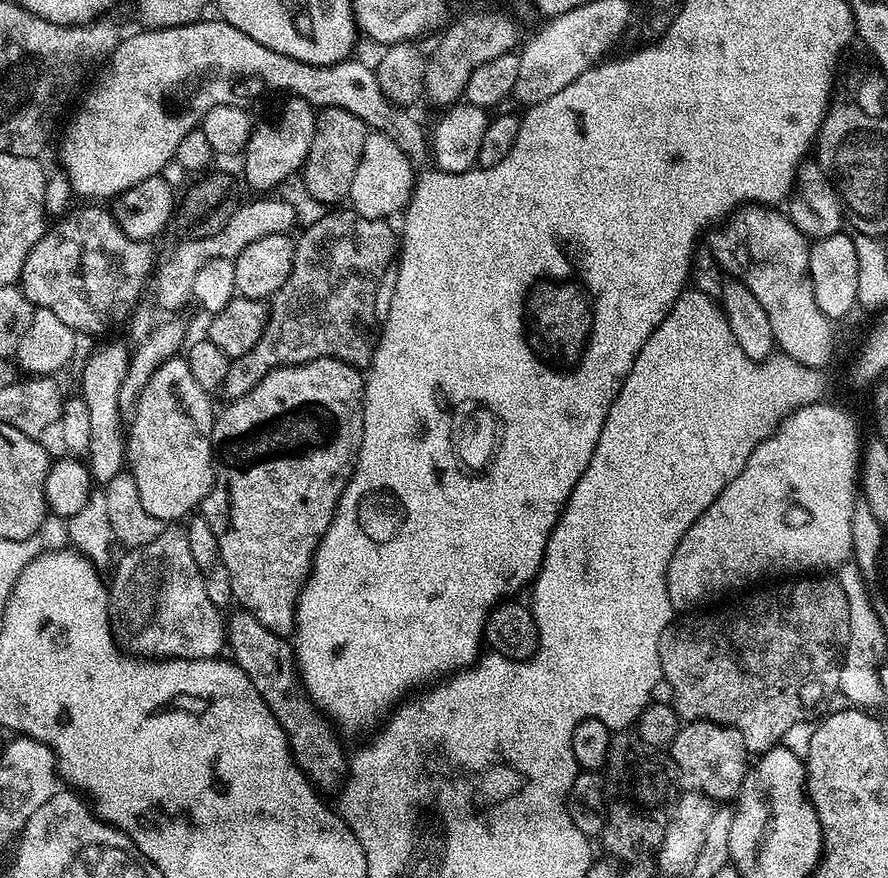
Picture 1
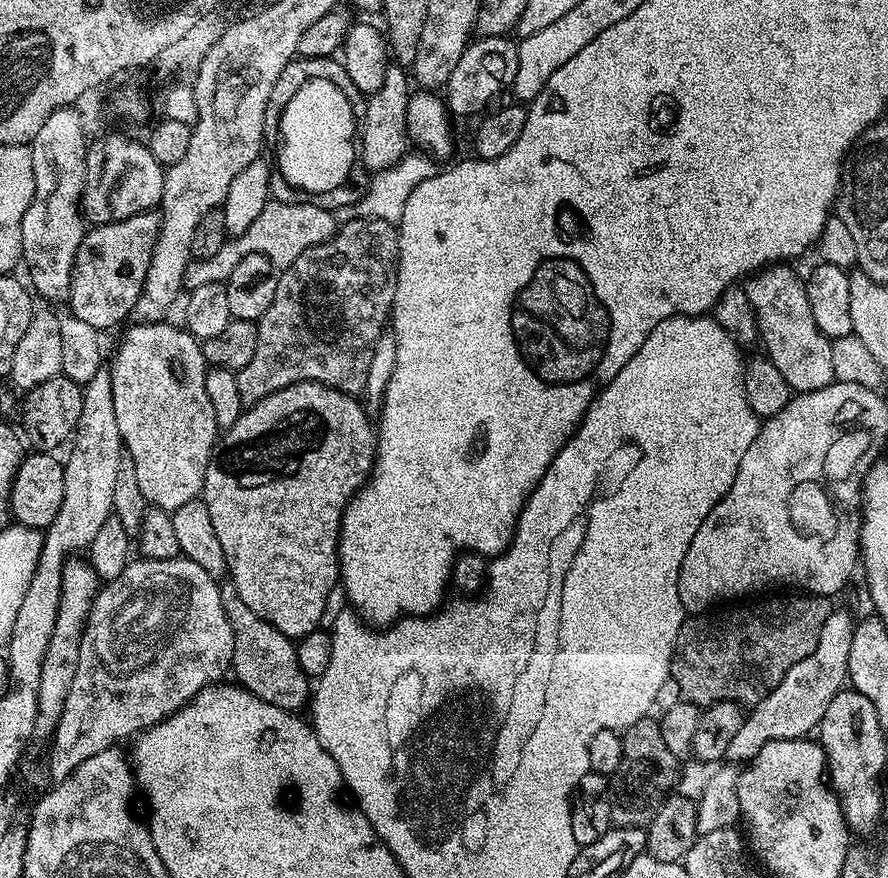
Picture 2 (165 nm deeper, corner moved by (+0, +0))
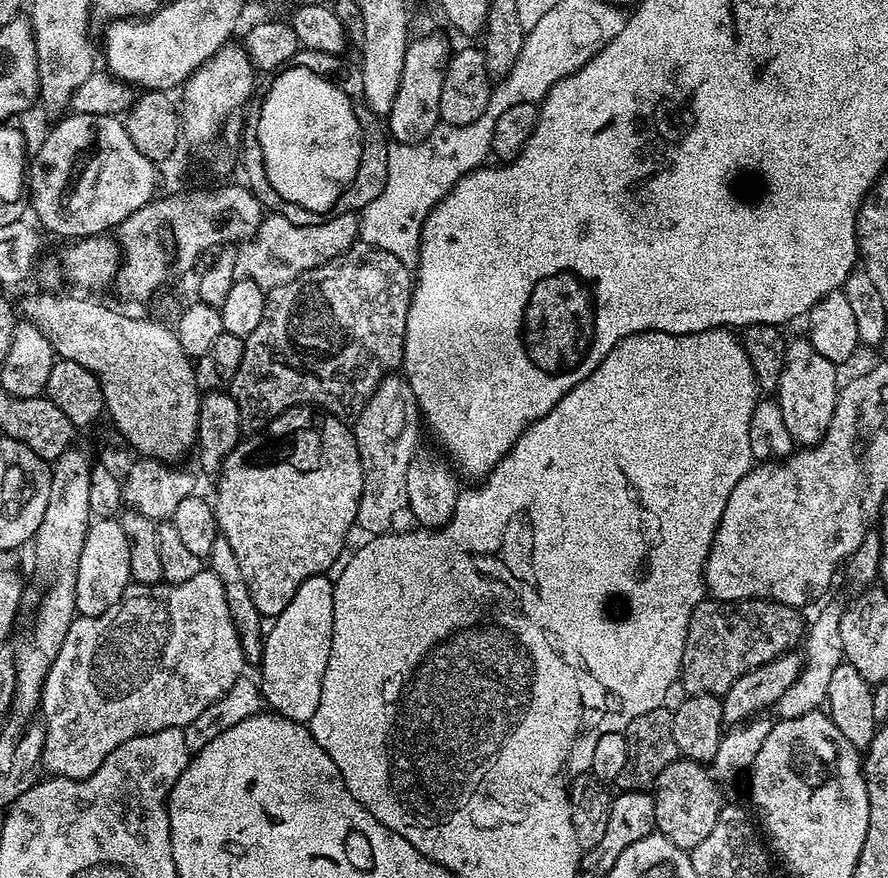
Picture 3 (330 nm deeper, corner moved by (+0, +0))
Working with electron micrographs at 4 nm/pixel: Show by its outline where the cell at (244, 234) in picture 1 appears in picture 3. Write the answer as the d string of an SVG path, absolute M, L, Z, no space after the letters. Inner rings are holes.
M357 213L332 214L324 219L314 226L298 226L282 216L265 215L255 236L245 240L238 247L234 267L236 279L256 280L258 286L265 290L277 288L286 282L294 282L294 278L306 274L306 270L314 270L330 262L357 243L360 234Z

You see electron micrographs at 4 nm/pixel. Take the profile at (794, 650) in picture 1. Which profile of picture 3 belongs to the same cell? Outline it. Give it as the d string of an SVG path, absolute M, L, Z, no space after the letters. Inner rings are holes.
M705 598L699 604L694 606L694 610L690 614L690 622L688 623L688 633L686 634L686 642L682 650L682 666L680 667L680 681L686 686L686 690L690 696L701 696L702 694L710 694L711 696L723 697L726 690L730 690L730 686L734 686L734 682L738 682L738 678L742 678L742 674L746 674L750 670L754 670L758 666L762 666L766 662L770 662L783 656L785 652L795 649L797 645L803 641L806 635L806 620L803 620L801 609L791 608L789 604L779 604L777 600L714 600Z

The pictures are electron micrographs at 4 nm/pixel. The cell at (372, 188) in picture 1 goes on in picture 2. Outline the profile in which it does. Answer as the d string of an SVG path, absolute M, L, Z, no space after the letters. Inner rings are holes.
M389 66L385 70L381 88L367 97L368 105L364 108L364 116L362 112L362 127L358 132L358 156L362 164L372 168L373 173L394 166L403 158L404 153L409 151L410 137L406 120L410 97L408 80L410 84L409 73L403 67Z

